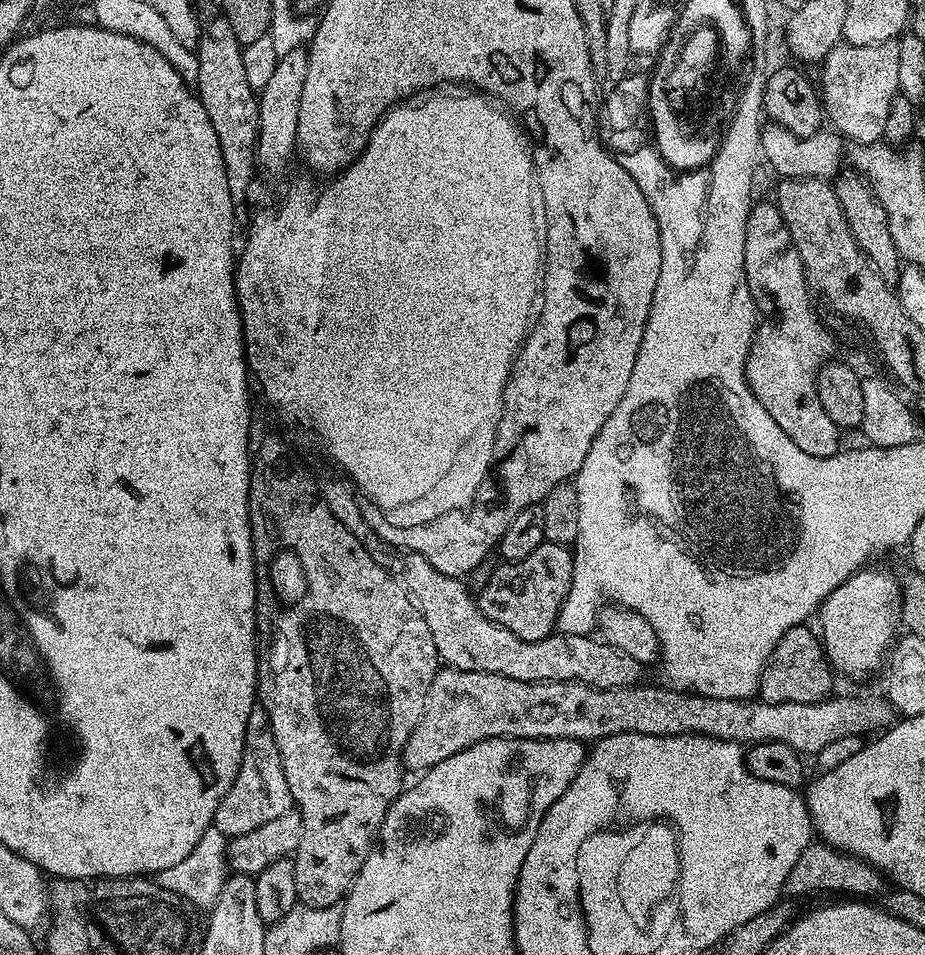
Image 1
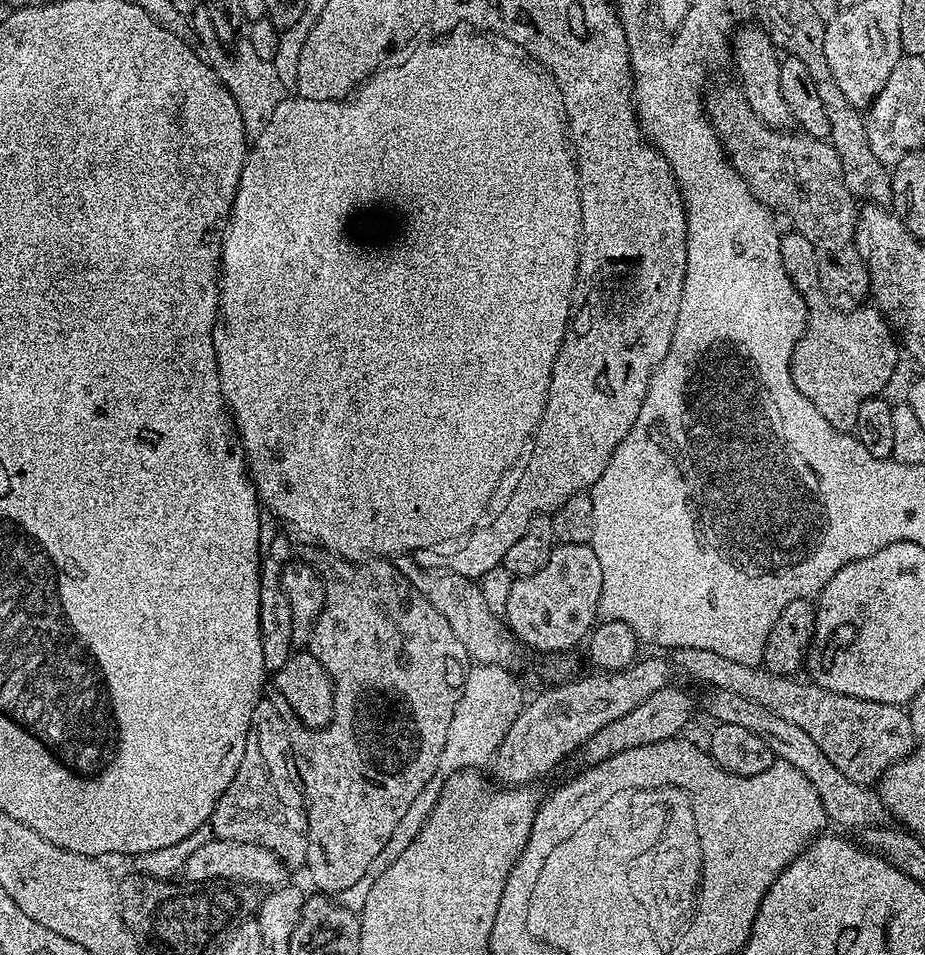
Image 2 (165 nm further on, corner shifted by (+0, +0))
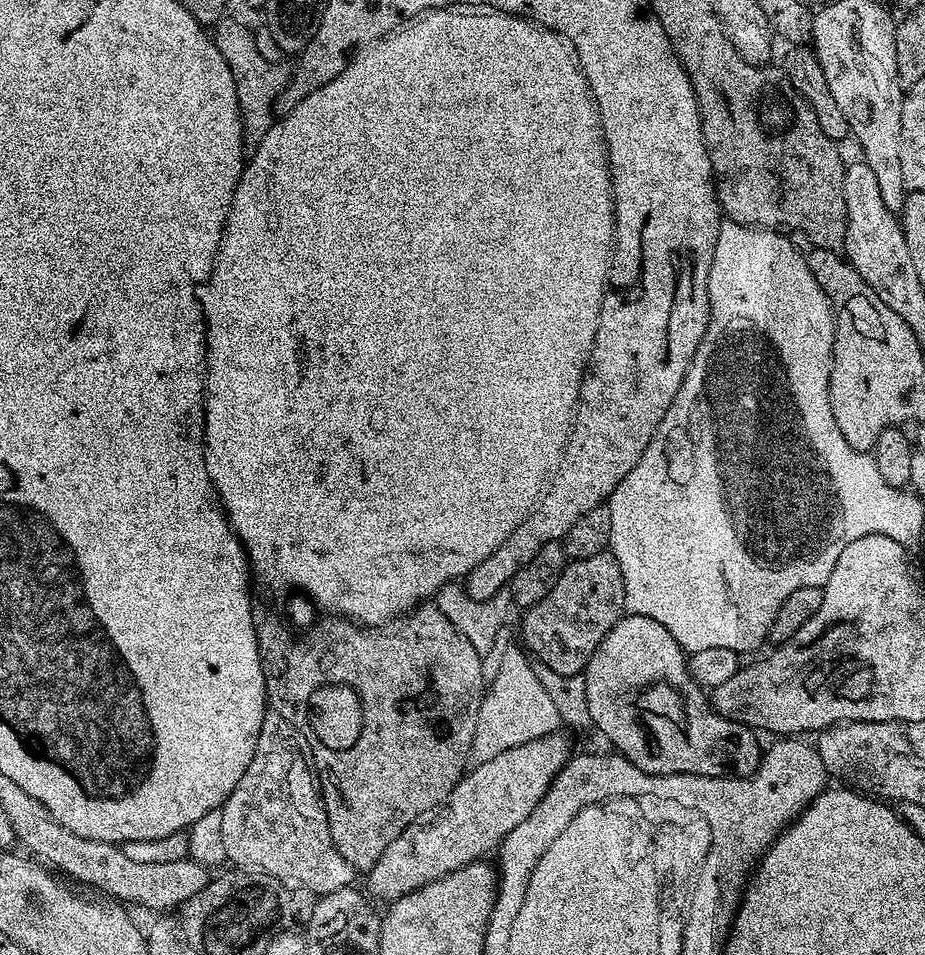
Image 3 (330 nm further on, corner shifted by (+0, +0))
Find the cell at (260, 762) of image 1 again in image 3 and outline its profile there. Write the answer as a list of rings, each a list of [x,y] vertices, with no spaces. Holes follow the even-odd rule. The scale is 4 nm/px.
[[[275,710],[265,711],[254,758],[240,776],[238,786],[234,786],[219,809],[222,814],[222,842],[225,856],[230,854],[240,864],[248,865],[251,871],[283,880],[285,884],[305,892],[323,894],[349,887],[353,883],[354,869],[340,860],[328,842],[328,828],[324,828],[324,816],[320,816],[320,804],[316,804],[316,792],[312,792],[312,781],[316,778],[314,768],[306,765],[306,757],[304,737],[298,729]]]

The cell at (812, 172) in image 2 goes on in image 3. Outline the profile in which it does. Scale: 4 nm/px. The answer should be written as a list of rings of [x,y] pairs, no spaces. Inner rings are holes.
[[[696,10],[700,12],[700,22],[706,22],[706,26],[700,24],[700,32],[664,32],[666,38],[672,43],[678,55],[684,56],[685,63],[688,64],[689,71],[692,71],[693,79],[696,79],[697,92],[700,92],[700,100],[703,101],[705,131],[708,135],[709,149],[712,151],[712,158],[716,164],[716,171],[719,173],[720,196],[723,196],[723,202],[728,207],[728,212],[732,216],[739,217],[744,221],[760,221],[762,224],[773,224],[776,227],[783,227],[789,234],[801,232],[804,236],[809,236],[811,242],[817,248],[827,248],[829,250],[840,250],[844,247],[846,238],[846,198],[844,197],[844,170],[846,160],[840,157],[837,141],[826,138],[822,134],[822,126],[818,126],[818,118],[814,118],[814,110],[803,97],[796,92],[787,75],[779,67],[765,66],[762,64],[751,64],[734,50],[730,38],[723,32],[723,24],[719,21],[714,10]]]

